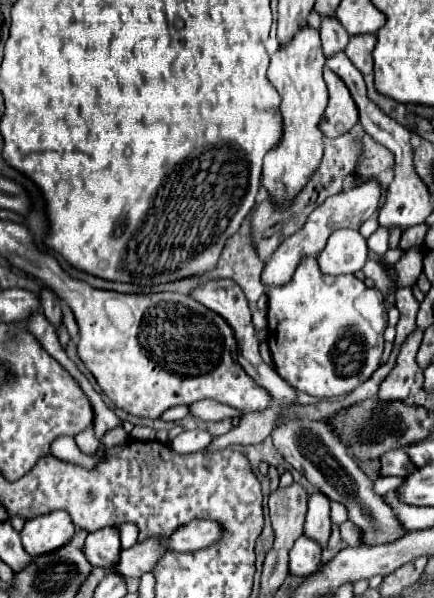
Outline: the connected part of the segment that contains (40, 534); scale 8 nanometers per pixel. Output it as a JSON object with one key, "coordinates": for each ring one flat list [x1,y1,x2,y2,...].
{"coordinates":[[53,511,45,517,35,517,33,521,25,521,21,535,23,547,29,555,43,555,63,547,71,535,75,533,75,525,65,511]]}

